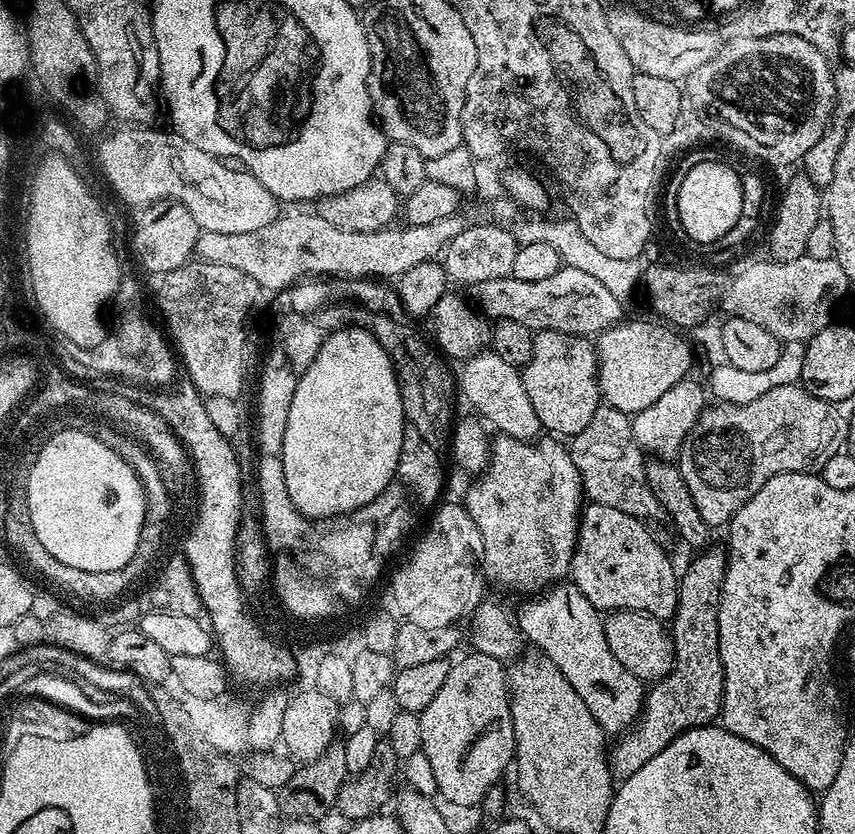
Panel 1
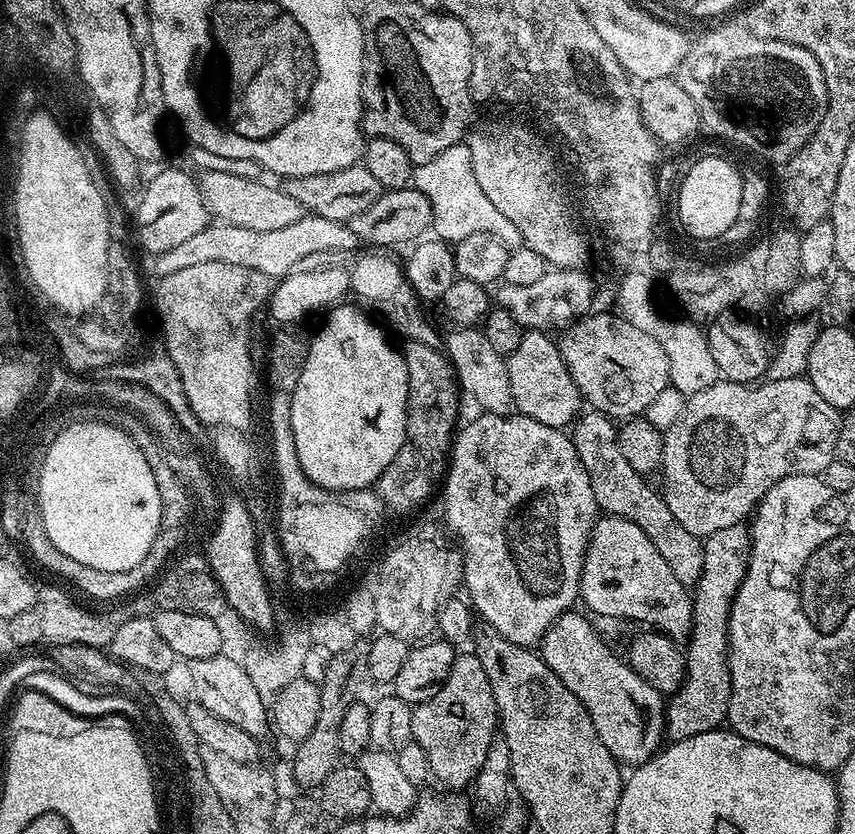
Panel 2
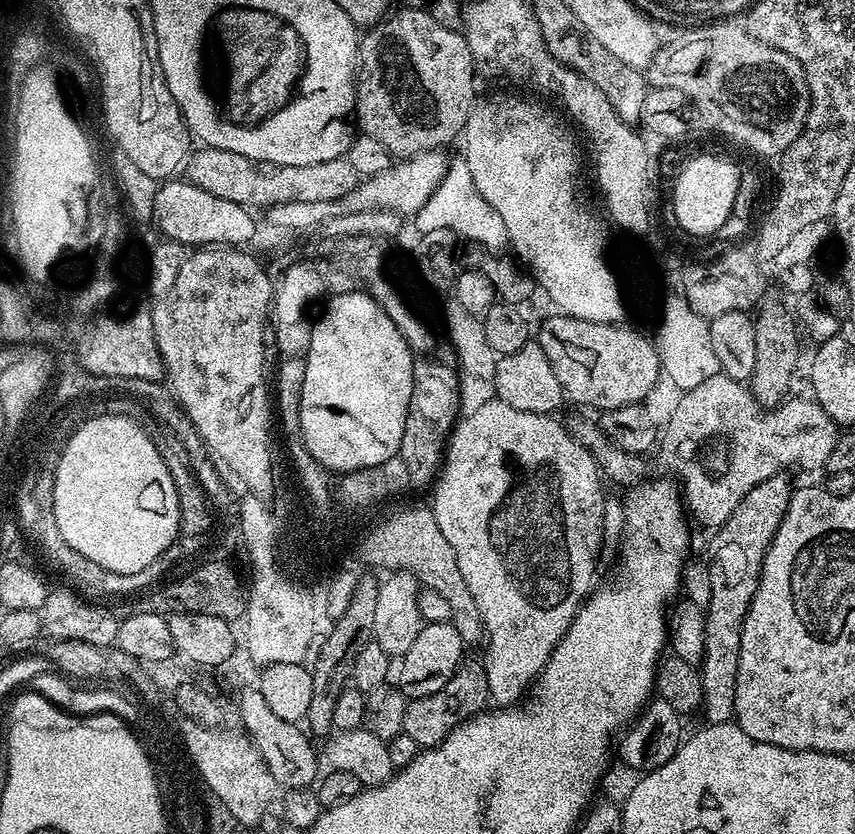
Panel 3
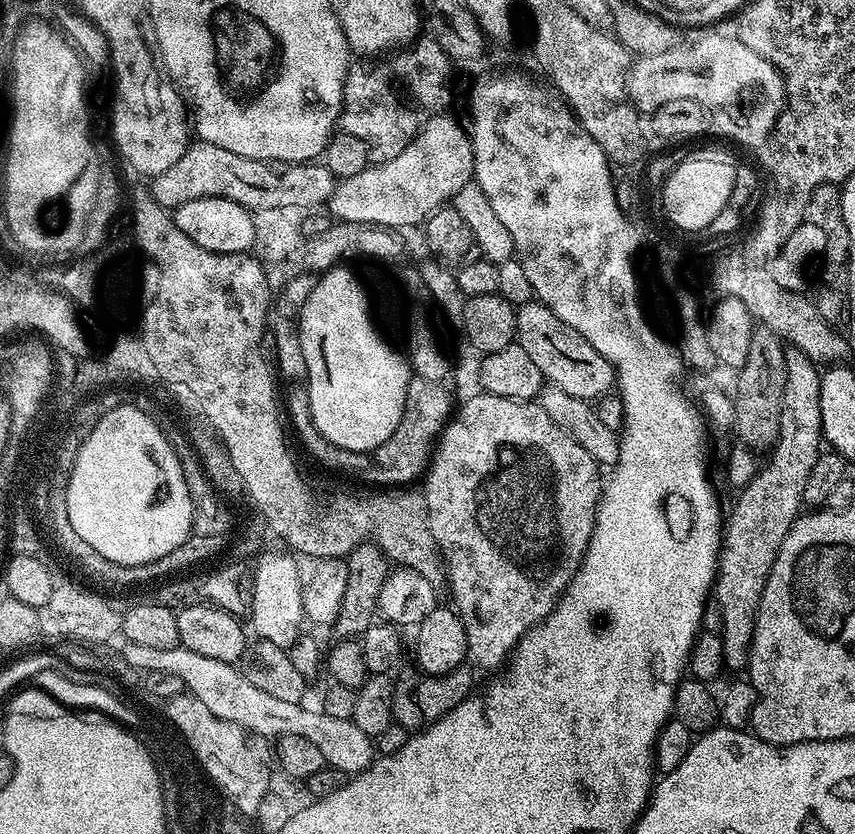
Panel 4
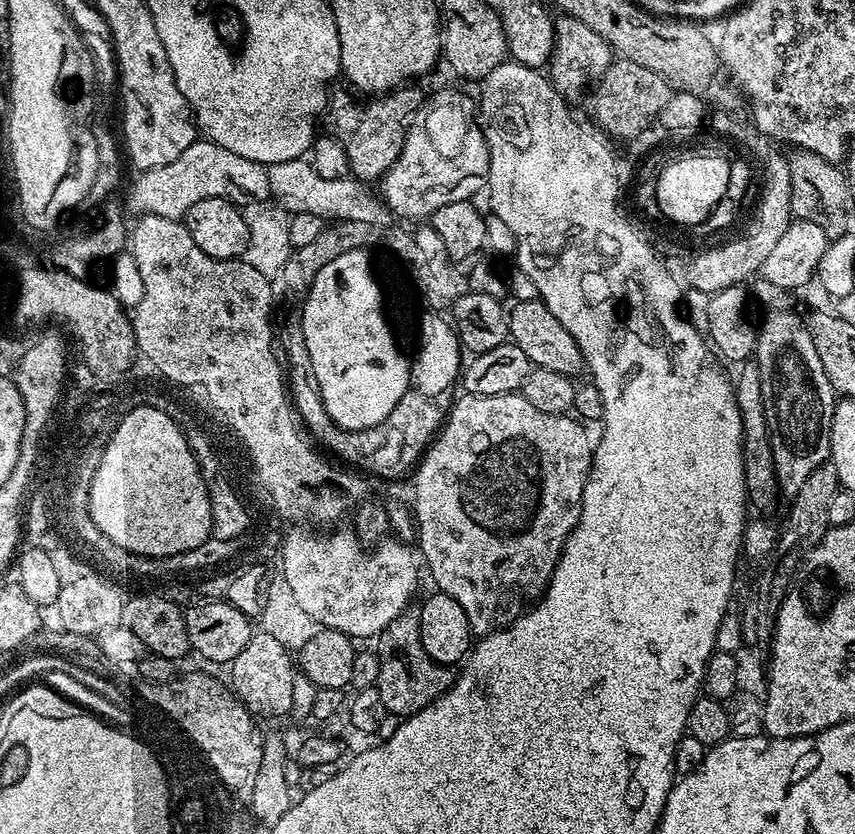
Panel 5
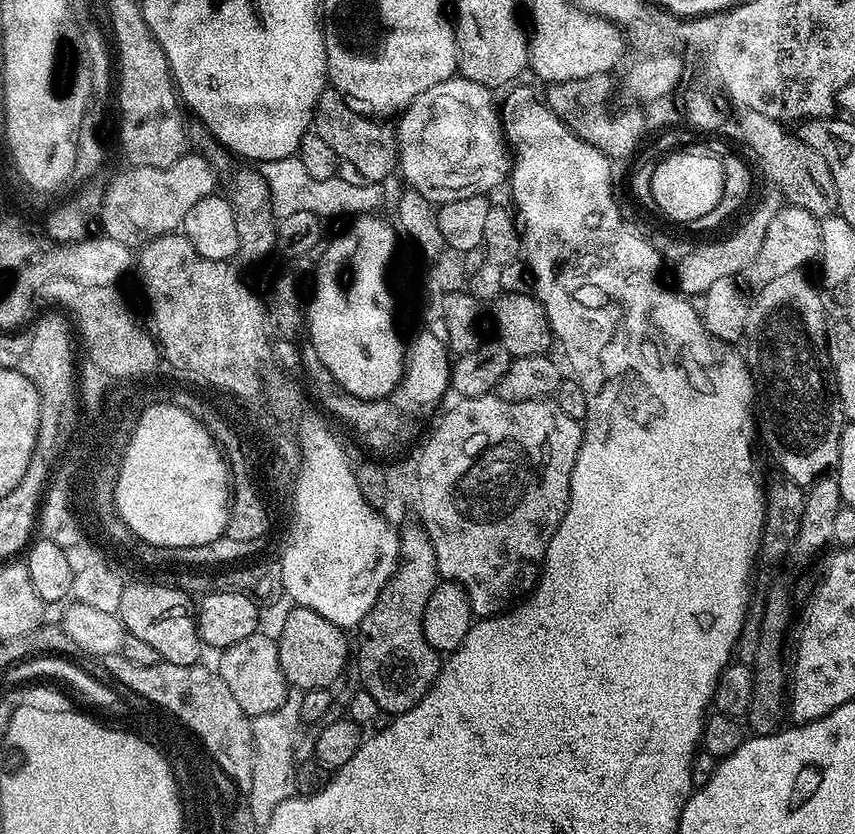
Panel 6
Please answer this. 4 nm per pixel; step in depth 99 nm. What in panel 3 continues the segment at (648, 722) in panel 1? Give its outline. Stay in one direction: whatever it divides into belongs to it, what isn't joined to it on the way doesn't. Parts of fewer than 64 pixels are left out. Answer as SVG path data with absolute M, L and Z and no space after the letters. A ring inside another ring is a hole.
M787 475L771 476L766 482L760 482L738 502L738 510L715 533L712 540L712 560L708 564L710 572L711 599L704 621L706 622L706 650L700 677L704 687L704 706L702 716L708 724L727 724L734 716L734 694L738 686L738 654L742 646L742 626L750 610L750 602L758 590L762 562L766 558L774 534L788 509L788 503L794 491L794 484L787 480Z

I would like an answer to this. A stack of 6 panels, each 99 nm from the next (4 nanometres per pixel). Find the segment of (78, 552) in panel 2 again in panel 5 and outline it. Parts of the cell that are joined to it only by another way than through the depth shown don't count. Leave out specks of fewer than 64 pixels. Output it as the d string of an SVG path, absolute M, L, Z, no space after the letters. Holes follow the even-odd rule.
M147 402L141 403L141 408L128 408L124 417L118 421L115 427L117 428L113 430L112 437L103 445L106 450L104 468L100 468L97 473L92 474L89 486L89 514L97 526L97 530L101 532L104 538L112 540L128 552L134 552L139 556L164 557L198 547L200 543L209 538L212 530L210 498L208 497L208 486L204 479L204 473L200 471L200 466L196 463L196 456L187 444L183 430L167 416L163 407L152 407Z

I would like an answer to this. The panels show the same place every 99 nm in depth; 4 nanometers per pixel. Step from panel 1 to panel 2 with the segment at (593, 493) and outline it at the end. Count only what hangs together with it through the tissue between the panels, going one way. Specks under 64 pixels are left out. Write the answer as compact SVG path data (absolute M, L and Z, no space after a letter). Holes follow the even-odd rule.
M588 410L577 417L570 435L579 460L590 475L597 507L607 515L626 517L636 526L641 526L662 558L666 560L678 582L682 582L687 588L695 587L702 574L703 539L683 527L682 522L678 521L666 506L663 495L657 489L655 491L648 484L650 482L640 476L623 457L619 429L615 421L602 412Z

